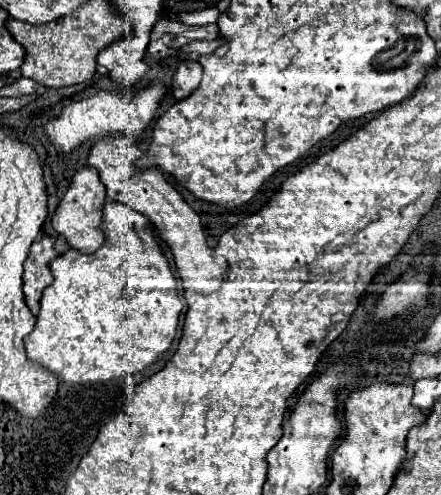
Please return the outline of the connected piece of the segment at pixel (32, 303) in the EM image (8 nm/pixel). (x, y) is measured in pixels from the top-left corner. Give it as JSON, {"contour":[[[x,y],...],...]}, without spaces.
{"contour":[[[44,233],[40,239],[32,243],[30,255],[24,261],[24,295],[26,295],[26,305],[34,315],[38,315],[44,287],[48,287],[54,281],[50,273],[50,263],[56,255],[58,253],[54,247],[54,237]]]}

